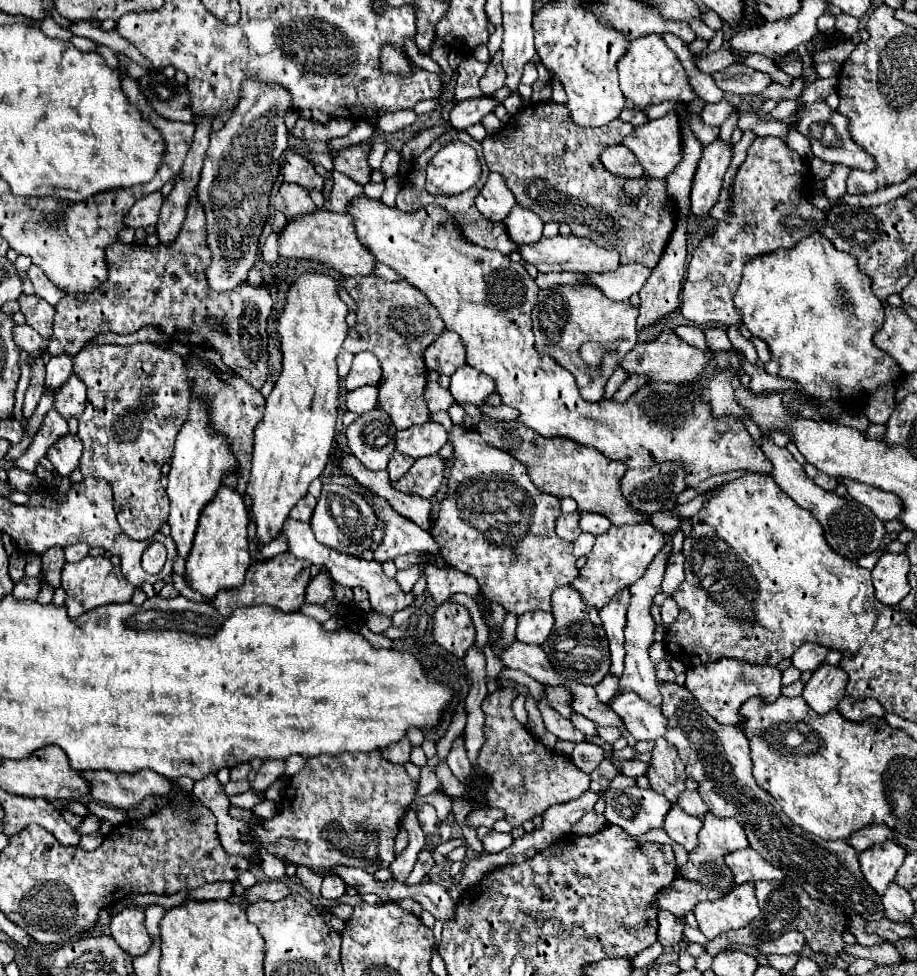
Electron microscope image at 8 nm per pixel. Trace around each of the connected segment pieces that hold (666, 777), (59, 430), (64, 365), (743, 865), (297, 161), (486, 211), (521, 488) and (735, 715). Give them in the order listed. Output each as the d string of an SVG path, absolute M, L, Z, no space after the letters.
M659 738L655 742L647 778L655 792L663 794L671 804L677 804L679 794L685 790L687 776L685 766L677 756L677 748L673 748L665 738Z
M49 410L47 416L45 416L45 420L43 420L43 424L41 424L41 428L35 434L31 446L27 448L27 452L21 458L17 458L15 466L21 468L21 470L25 470L25 472L29 472L29 474L33 474L37 462L47 454L47 448L55 440L59 440L61 436L65 436L67 432L69 432L67 420L63 420L63 416L59 416L59 412Z
M55 356L55 358L49 358L45 386L53 388L53 390L59 388L59 384L63 384L69 378L71 372L73 372L73 356Z
M751 848L735 850L731 854L725 854L725 864L733 872L735 884L743 882L757 882L757 880L773 880L783 878L783 872L763 860L759 854L755 854Z
M289 152L283 162L283 178L287 182L301 184L305 188L323 188L323 178L315 172L311 162L307 162L303 156Z
M497 172L489 174L489 180L485 182L475 202L477 210L491 222L503 222L509 216L511 208L517 204L513 192L505 186L503 176Z
M453 426L453 430L449 432L449 440L453 442L453 456L455 456L455 460L453 460L453 468L451 468L451 472L449 472L447 496L445 496L445 500L441 502L441 508L439 508L439 516L437 516L437 520L435 520L435 526L431 528L431 536L433 536L435 542L439 544L441 556L447 560L449 566L453 566L453 568L457 568L457 570L461 570L461 572L465 572L465 574L477 578L483 598L501 604L507 612L515 612L517 616L521 616L521 614L525 614L525 612L529 612L529 610L547 610L547 612L551 612L551 604L549 604L549 602L551 602L553 590L559 588L559 586L563 586L563 584L571 584L571 580L575 580L575 576L579 576L579 568L575 566L577 558L573 556L573 544L567 542L567 540L559 540L559 536L555 534L555 518L557 518L559 512L561 512L561 510L559 510L559 500L557 500L555 496L551 496L551 494L545 494L545 492L537 490L537 488L533 486L533 482L531 482L531 478L529 478L525 466L523 466L519 460L515 460L511 454L507 454L507 452L503 452L503 450L499 450L499 448L493 448L493 446L485 444L483 438L479 436L479 432L471 432L471 430L463 428L463 426Z
M719 658L711 664L701 664L701 666L691 666L687 668L687 688L693 692L693 696L699 700L707 712L719 720L721 724L741 724L739 716L739 706L749 700L751 696L763 696L765 702L777 700L781 692L781 672L777 666L757 666L757 664L747 664L743 660L731 660L731 658Z

